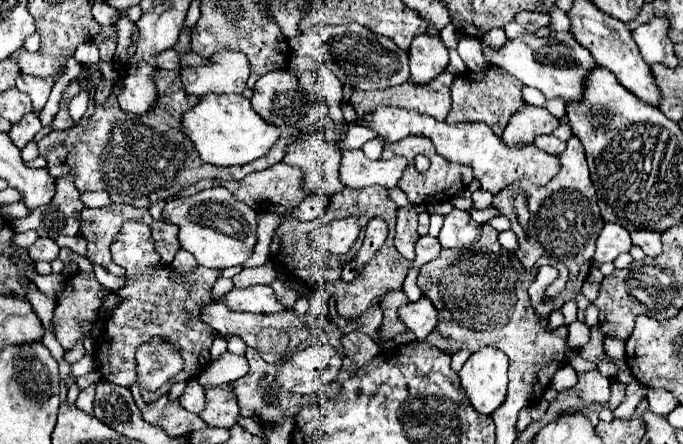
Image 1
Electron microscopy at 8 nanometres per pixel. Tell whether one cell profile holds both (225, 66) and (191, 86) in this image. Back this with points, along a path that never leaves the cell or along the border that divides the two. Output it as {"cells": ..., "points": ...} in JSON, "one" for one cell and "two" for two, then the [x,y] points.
{"cells":"one","points":[[222,71]]}

